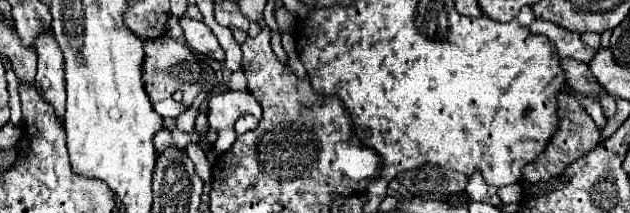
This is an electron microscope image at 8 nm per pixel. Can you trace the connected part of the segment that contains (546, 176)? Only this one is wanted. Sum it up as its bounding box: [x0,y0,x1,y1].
[523,92,599,182]

